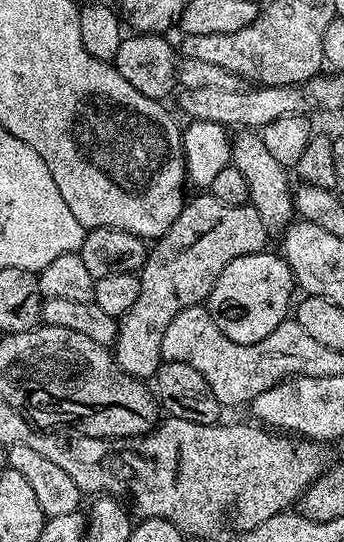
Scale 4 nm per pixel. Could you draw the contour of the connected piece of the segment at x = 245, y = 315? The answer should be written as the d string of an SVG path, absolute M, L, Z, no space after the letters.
M261 251L254 255L242 255L218 275L218 283L214 283L214 291L210 291L206 308L218 323L218 331L226 335L226 339L234 339L234 343L249 345L258 343L258 339L266 339L274 327L278 327L288 316L294 305L294 296L298 286L288 262L279 252Z

